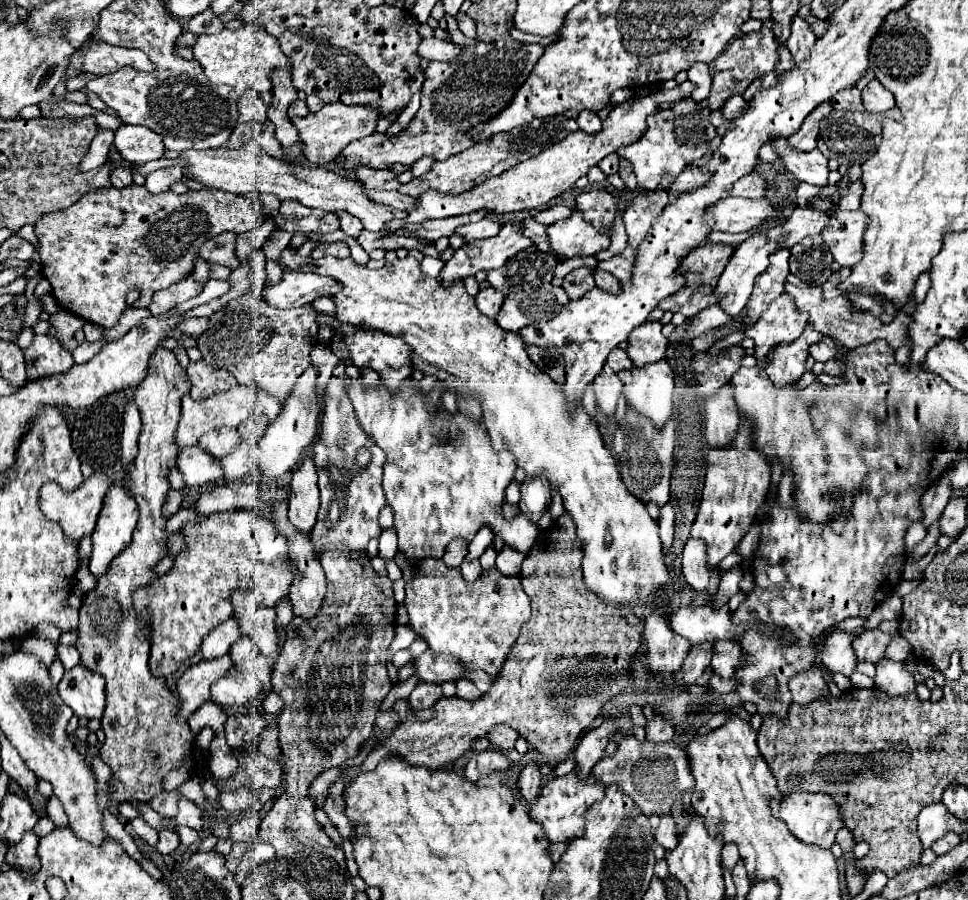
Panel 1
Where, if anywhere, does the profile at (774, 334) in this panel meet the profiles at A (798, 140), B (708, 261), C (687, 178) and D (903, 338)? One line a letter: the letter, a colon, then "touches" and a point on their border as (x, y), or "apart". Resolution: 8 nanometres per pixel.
A: apart
B: apart
C: apart
D: touches (796, 305)

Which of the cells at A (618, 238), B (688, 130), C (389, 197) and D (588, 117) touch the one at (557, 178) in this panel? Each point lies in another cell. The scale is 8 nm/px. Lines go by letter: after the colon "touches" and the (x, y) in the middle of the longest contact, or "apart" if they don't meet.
A: apart
B: touches (646, 123)
C: touches (411, 207)
D: touches (592, 131)

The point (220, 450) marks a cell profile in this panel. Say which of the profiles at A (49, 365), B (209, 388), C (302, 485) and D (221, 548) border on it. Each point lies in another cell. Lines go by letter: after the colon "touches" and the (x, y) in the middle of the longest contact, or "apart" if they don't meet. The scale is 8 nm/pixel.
A: apart
B: apart
C: apart
D: apart

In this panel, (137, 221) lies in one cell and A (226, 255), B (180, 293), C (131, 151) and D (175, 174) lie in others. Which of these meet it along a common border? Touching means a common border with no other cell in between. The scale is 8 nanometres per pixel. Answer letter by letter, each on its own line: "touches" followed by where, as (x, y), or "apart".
A: touches (214, 237)
B: touches (167, 288)
C: apart
D: touches (152, 192)

